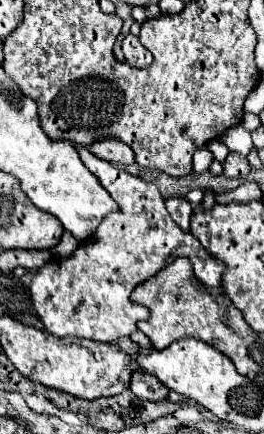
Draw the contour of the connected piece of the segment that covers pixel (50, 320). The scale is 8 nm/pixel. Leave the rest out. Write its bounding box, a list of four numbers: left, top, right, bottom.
[30,146,226,342]

